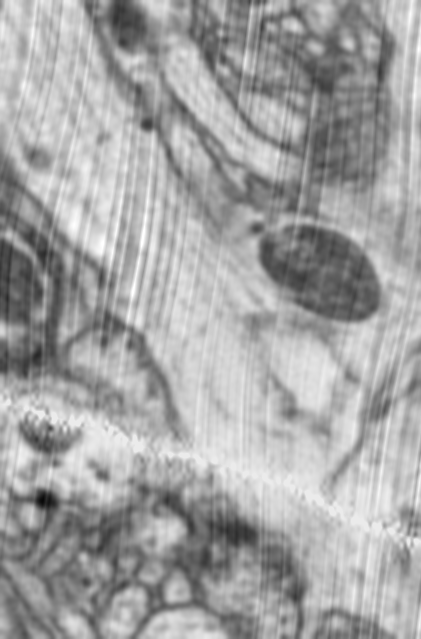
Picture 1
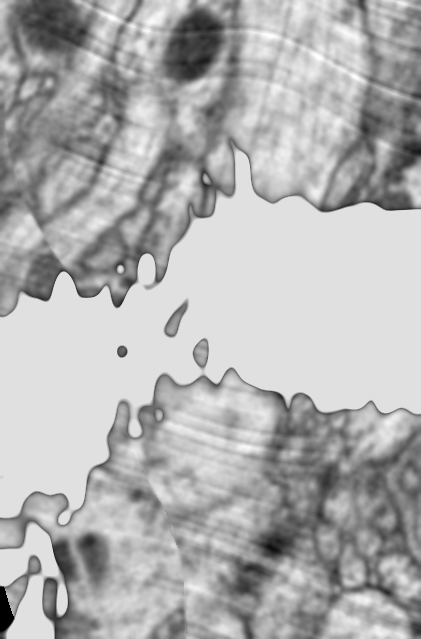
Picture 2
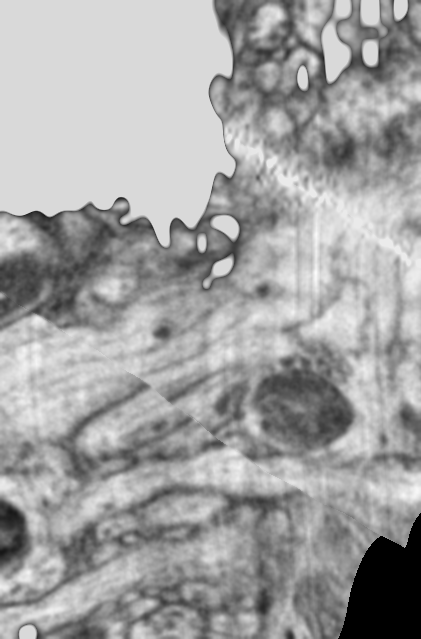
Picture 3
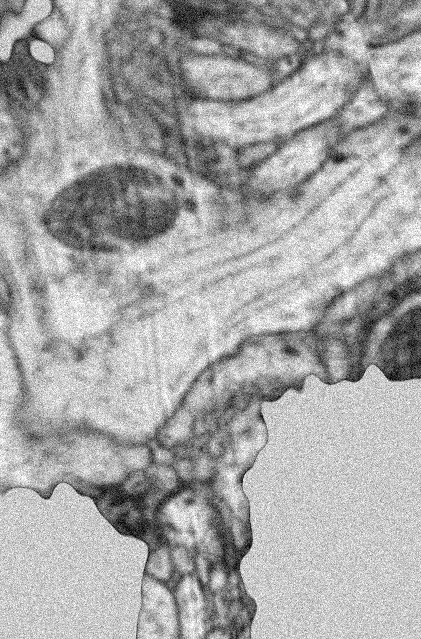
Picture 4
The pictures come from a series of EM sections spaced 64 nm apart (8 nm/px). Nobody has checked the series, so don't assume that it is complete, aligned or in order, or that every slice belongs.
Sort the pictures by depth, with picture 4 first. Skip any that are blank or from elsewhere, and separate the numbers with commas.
4, 1, 2, 3

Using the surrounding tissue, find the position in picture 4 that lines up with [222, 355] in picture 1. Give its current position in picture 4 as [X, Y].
[157, 336]

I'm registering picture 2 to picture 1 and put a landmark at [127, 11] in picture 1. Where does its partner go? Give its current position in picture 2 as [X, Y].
[188, 39]

